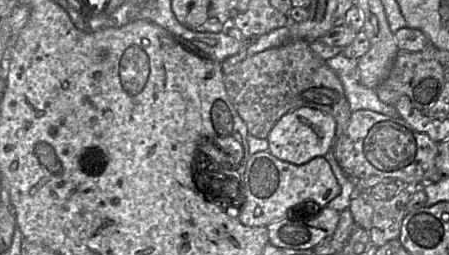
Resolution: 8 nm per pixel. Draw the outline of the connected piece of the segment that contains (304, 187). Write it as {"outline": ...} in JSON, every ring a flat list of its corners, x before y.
{"outline":[[260,151,250,156,246,163,243,176,244,184,244,205,239,211,235,212,238,220,245,226,258,227,268,226,269,224,282,220,284,218,297,219,295,214,289,211,289,208,301,205,302,209,309,209,313,206,315,209,321,209,339,195,341,187,335,178,329,163,324,157,315,157,302,165,294,165,286,161,281,161,274,157,270,152]]}

